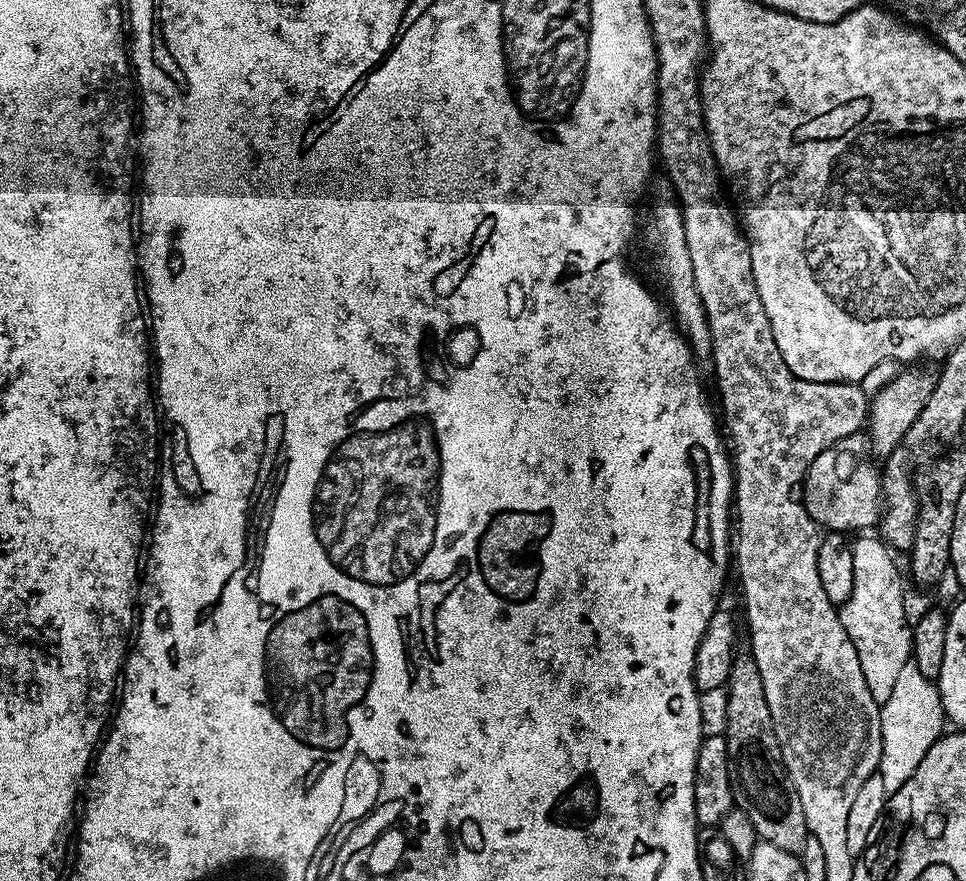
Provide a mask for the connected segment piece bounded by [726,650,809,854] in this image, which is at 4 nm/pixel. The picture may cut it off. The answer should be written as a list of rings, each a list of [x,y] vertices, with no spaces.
[[[737,651],[726,687],[726,739],[735,807],[750,814],[750,822],[754,822],[761,841],[799,854],[809,835],[806,814],[802,814],[802,798],[798,798],[792,779],[784,769],[780,743],[770,718],[770,706],[766,706],[766,690],[762,690],[762,674],[758,674],[751,651]]]

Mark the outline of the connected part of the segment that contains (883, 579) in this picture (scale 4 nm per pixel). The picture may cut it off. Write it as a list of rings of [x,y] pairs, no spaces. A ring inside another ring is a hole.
[[[860,534],[855,537],[857,540],[851,541],[854,554],[854,590],[848,601],[839,605],[838,611],[846,634],[850,634],[850,642],[854,642],[854,650],[858,650],[858,662],[862,662],[862,674],[866,674],[866,686],[870,686],[874,702],[882,705],[886,702],[886,698],[890,698],[902,666],[909,664],[912,659],[912,625],[904,613],[906,588],[905,585],[900,585],[900,568],[895,560],[897,557],[879,535],[868,535],[872,534]]]

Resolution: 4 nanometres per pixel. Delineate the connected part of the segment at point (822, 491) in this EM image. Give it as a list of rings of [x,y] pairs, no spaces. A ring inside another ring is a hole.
[[[858,431],[835,444],[833,448],[822,450],[822,454],[814,458],[810,470],[804,475],[802,503],[810,518],[815,520],[821,529],[841,534],[852,531],[855,533],[857,530],[871,529],[868,527],[871,524],[873,527],[879,521],[882,515],[880,473],[877,465],[871,464],[873,461],[868,457],[869,452],[870,445],[865,433]],[[852,452],[857,452],[860,457],[856,457]]]

